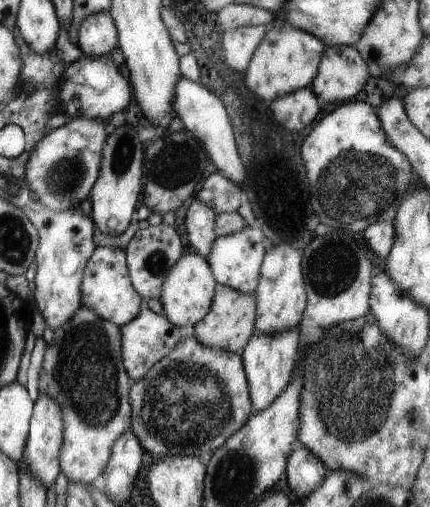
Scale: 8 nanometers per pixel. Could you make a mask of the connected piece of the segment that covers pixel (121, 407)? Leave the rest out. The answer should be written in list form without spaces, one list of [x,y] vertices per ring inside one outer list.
[[[78,305],[78,309],[74,311],[74,315],[70,315],[70,319],[66,319],[62,325],[58,325],[53,330],[54,335],[49,343],[45,343],[44,357],[42,357],[41,367],[38,372],[38,394],[44,393],[48,395],[50,399],[54,399],[54,403],[58,403],[58,409],[60,409],[60,419],[62,421],[62,442],[60,445],[60,452],[58,455],[59,461],[59,473],[62,473],[68,482],[82,483],[87,485],[92,483],[98,483],[100,476],[104,470],[104,465],[108,462],[110,456],[110,447],[114,443],[114,439],[118,435],[122,435],[126,429],[131,429],[132,409],[130,408],[129,391],[132,380],[128,378],[125,368],[122,362],[122,351],[120,346],[120,329],[118,326],[113,325],[106,319],[100,319],[94,311],[90,311],[88,305]]]

